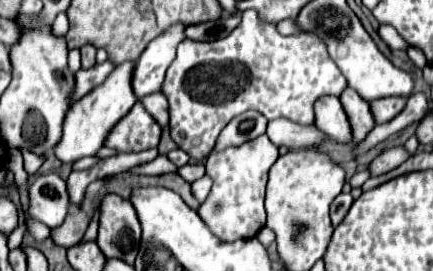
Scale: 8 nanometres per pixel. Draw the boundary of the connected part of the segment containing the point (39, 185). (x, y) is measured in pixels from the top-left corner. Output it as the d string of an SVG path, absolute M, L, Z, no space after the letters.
M57 173L37 175L31 181L27 193L29 193L27 213L31 219L49 227L57 227L63 223L69 205L69 193L65 181Z

